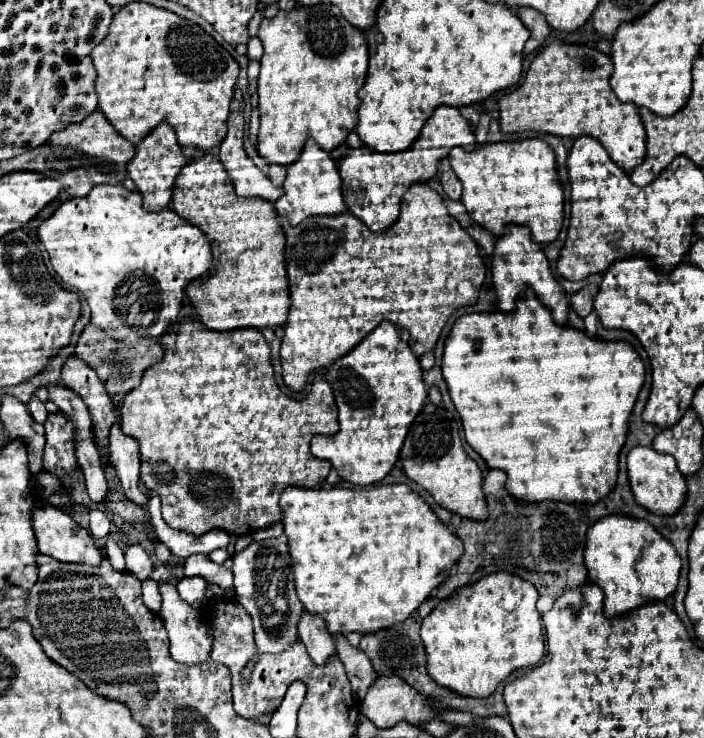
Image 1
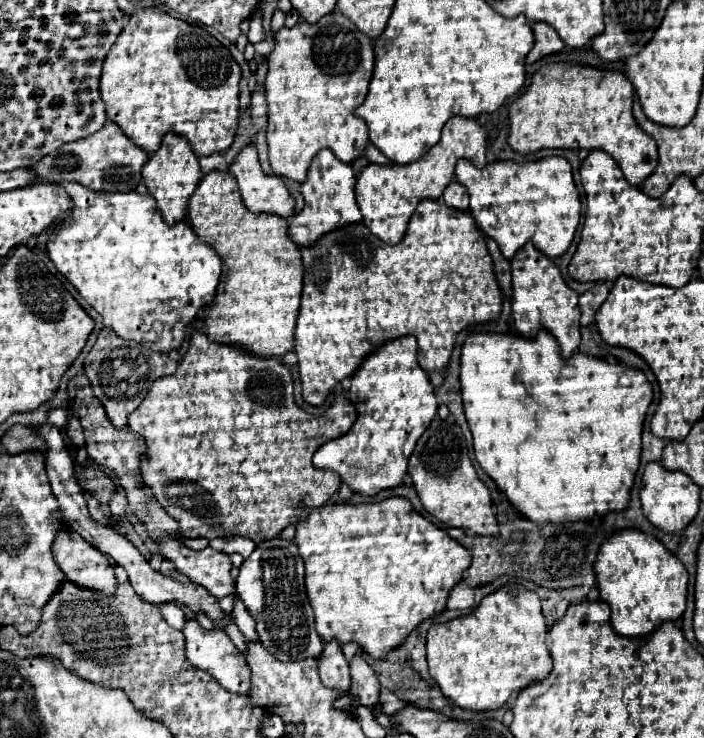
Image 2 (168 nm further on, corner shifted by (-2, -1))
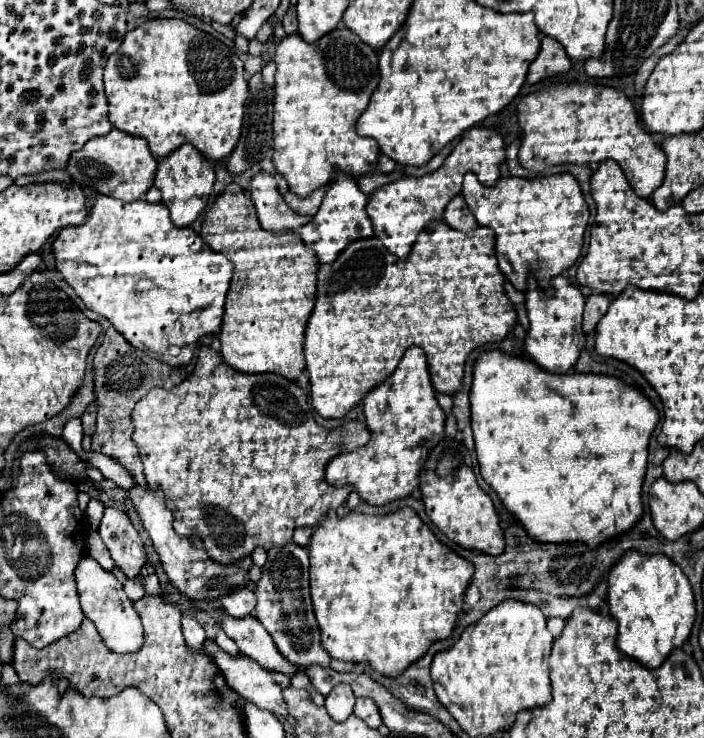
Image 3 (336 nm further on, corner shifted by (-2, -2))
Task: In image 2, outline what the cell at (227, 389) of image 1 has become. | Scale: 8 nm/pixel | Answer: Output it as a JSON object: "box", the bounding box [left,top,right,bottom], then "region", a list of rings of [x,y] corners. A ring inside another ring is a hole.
{"box":[129,335,357,543],"region":[[[199,335],[197,341],[191,343],[189,351],[185,353],[183,361],[177,367],[177,373],[171,377],[161,377],[159,381],[153,383],[151,391],[147,393],[147,397],[143,399],[143,403],[129,415],[129,429],[137,435],[141,435],[147,443],[147,469],[145,469],[145,483],[147,487],[153,491],[155,499],[161,503],[161,507],[179,521],[181,525],[181,533],[187,539],[197,539],[197,537],[205,537],[205,539],[217,539],[217,537],[249,537],[255,543],[267,541],[267,539],[275,539],[279,537],[279,533],[289,527],[295,525],[297,521],[305,519],[305,513],[301,513],[301,507],[305,509],[315,509],[325,505],[337,491],[341,485],[341,479],[335,473],[329,471],[321,471],[315,469],[311,463],[313,453],[327,441],[337,439],[341,435],[345,435],[351,425],[357,419],[357,409],[347,403],[345,397],[337,397],[337,401],[327,409],[327,413],[323,417],[313,417],[307,411],[299,409],[293,397],[293,377],[289,373],[287,367],[283,367],[283,363],[279,359],[261,359],[261,357],[253,357],[249,353],[245,353],[241,347],[229,347],[229,345],[219,345],[219,343],[211,343],[205,335]]]}

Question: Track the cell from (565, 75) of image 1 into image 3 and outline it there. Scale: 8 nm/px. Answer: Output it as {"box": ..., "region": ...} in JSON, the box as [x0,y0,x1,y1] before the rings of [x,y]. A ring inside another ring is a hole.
{"box":[517,82,665,198],"region":[[[557,82],[549,84],[543,90],[537,90],[533,94],[527,94],[521,98],[517,106],[517,120],[523,130],[523,142],[519,148],[519,162],[523,168],[533,172],[543,172],[547,166],[553,164],[599,164],[607,158],[615,160],[629,182],[629,186],[637,192],[641,198],[649,198],[655,188],[661,186],[663,174],[665,174],[665,154],[663,150],[653,142],[653,136],[641,126],[637,120],[635,106],[631,100],[613,86],[593,86],[593,84],[581,84],[581,82]]]}

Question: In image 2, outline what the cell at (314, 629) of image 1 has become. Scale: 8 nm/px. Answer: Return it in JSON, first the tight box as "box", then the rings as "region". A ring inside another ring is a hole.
{"box":[317,641,351,691],"region":[[[335,641],[325,643],[323,655],[321,655],[321,659],[317,659],[317,663],[319,663],[319,673],[321,673],[323,685],[327,685],[329,689],[335,689],[335,691],[349,691],[349,687],[351,687],[349,663],[345,661],[341,647]]]}

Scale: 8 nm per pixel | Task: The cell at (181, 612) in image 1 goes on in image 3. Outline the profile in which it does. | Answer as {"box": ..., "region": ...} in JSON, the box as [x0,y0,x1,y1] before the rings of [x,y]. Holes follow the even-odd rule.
{"box":[205,640,287,718],"region":[[[205,640],[205,650],[213,656],[215,664],[219,666],[221,674],[225,676],[225,682],[241,694],[245,700],[253,702],[261,710],[269,710],[275,716],[287,718],[287,706],[283,706],[281,688],[273,682],[269,672],[259,666],[255,660],[237,654],[231,656],[225,650],[221,650],[213,640]]]}

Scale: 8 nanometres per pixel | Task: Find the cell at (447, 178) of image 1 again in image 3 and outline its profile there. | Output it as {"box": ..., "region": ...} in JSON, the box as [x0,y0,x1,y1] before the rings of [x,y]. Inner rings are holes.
{"box":[443,194,477,232],"region":[[[461,194],[455,196],[455,198],[447,204],[447,208],[445,208],[445,212],[443,212],[443,222],[445,222],[447,226],[455,228],[455,230],[461,230],[461,232],[469,232],[469,230],[473,230],[473,228],[477,226],[475,218],[473,218],[473,214],[467,210],[465,198],[463,198]]]}

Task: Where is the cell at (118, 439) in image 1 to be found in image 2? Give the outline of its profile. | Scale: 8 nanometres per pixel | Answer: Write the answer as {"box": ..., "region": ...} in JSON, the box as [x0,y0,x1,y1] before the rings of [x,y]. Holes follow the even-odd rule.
{"box":[155,537,235,599],"region":[[[171,537],[155,543],[157,549],[175,563],[175,567],[187,575],[193,583],[203,585],[207,591],[215,593],[217,599],[235,593],[235,579],[231,577],[231,559],[225,553],[213,551],[211,547],[203,551],[193,551]]]}

